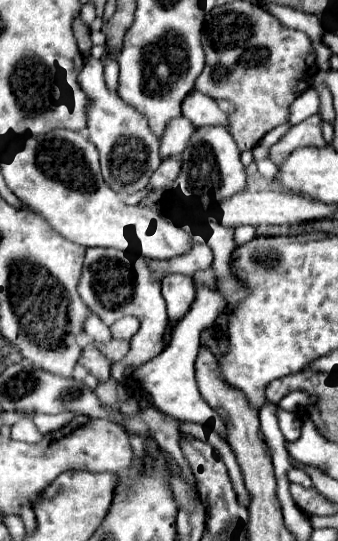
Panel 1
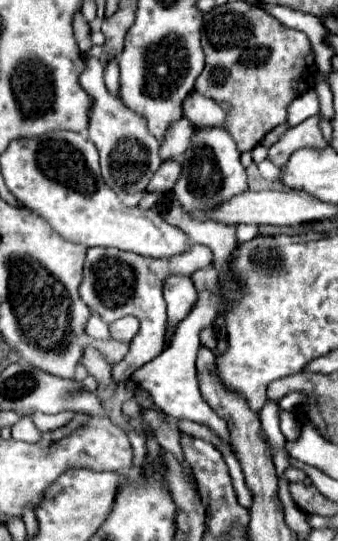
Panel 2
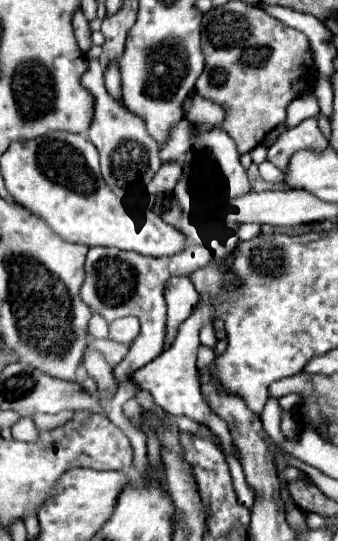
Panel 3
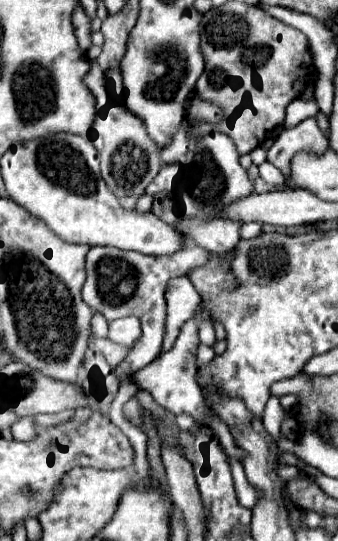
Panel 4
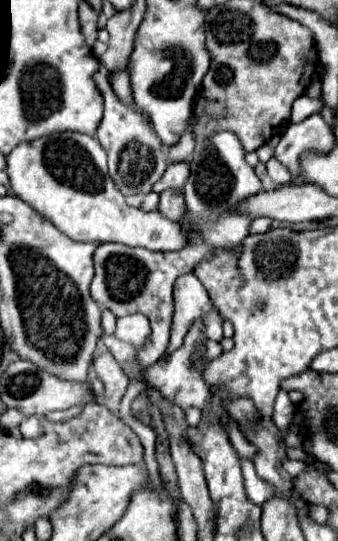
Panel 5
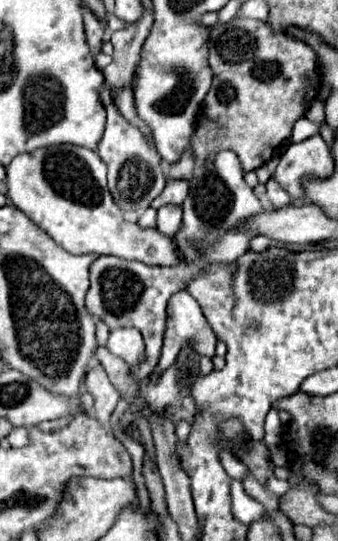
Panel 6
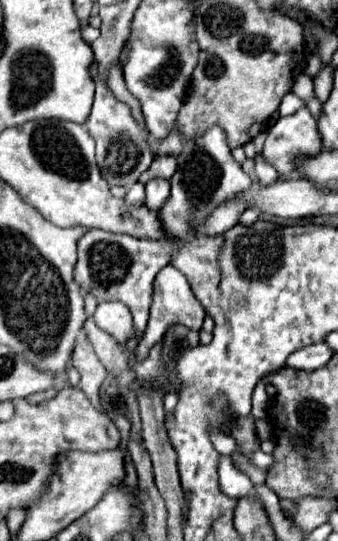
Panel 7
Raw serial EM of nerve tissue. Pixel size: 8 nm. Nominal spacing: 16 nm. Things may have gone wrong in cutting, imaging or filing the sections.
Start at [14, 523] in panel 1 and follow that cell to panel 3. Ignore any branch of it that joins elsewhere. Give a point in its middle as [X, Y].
[20, 538]

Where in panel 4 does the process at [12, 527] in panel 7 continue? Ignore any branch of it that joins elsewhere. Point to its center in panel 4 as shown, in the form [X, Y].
[34, 530]

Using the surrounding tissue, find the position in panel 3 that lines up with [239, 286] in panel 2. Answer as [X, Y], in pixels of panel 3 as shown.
[239, 286]

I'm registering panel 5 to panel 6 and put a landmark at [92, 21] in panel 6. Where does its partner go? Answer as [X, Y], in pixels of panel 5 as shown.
[87, 8]

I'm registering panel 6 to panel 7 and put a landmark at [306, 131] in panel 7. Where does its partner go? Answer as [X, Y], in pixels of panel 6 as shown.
[319, 157]

